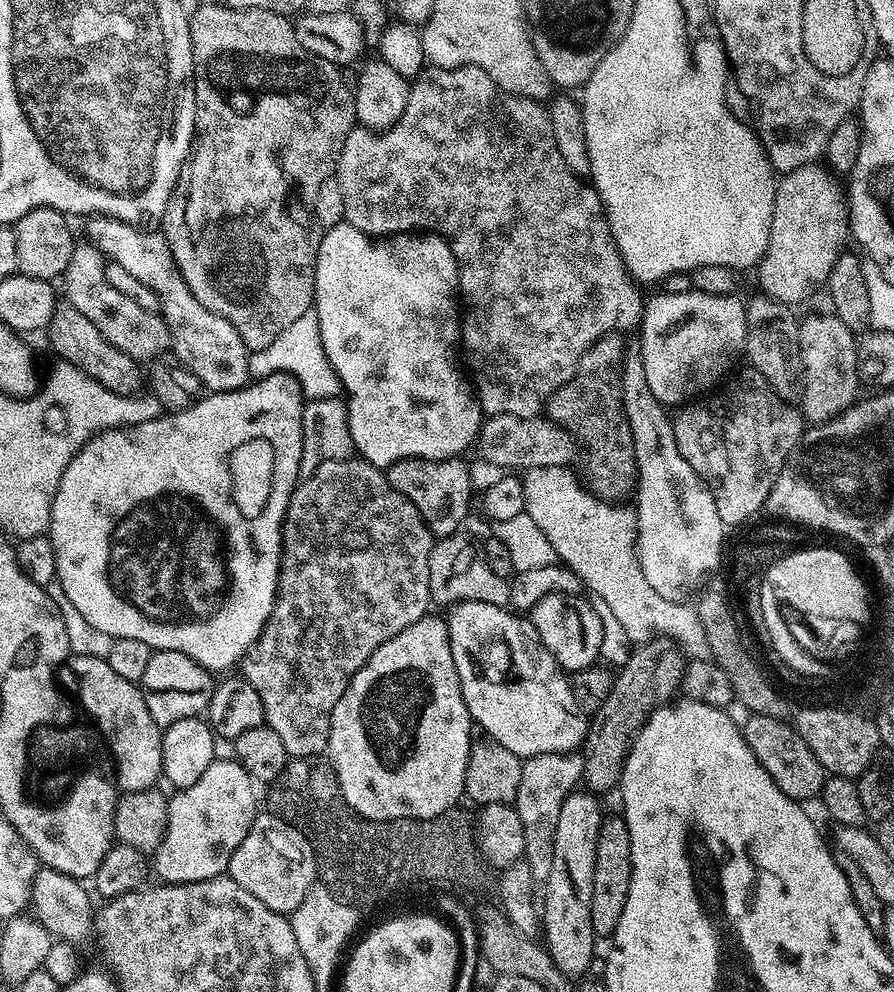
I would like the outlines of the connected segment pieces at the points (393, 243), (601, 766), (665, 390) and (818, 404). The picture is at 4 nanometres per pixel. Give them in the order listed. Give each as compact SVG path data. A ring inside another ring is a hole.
M345 222L338 225L338 230L334 230L334 240L342 248L348 244L348 248L366 248L364 252L364 268L368 272L368 302L370 302L370 326L364 330L364 352L354 356L354 362L350 366L344 366L344 376L340 379L341 389L346 393L346 403L348 405L348 425L352 435L352 447L369 464L374 465L381 470L387 470L394 462L398 460L417 458L420 460L450 460L459 457L460 452L464 452L468 447L470 449L477 441L480 435L482 413L480 411L480 402L474 395L473 385L469 377L456 365L456 356L458 360L458 345L462 340L462 312L458 307L458 289L460 286L460 269L456 267L456 259L450 250L447 240L435 234L397 234L387 238L373 238L372 246L368 246L361 236L352 234L350 225Z
M660 638L649 640L633 651L630 662L626 662L626 666L619 669L618 675L613 679L606 702L602 702L602 706L590 720L586 743L582 748L582 780L587 791L601 794L600 792L608 792L611 788L613 791L619 785L628 750L632 747L637 732L657 708L669 703L681 691L685 667L685 657L678 651L677 645Z
M695 290L680 294L661 291L657 295L653 300L649 299L645 303L644 319L638 328L638 333L640 332L638 351L646 366L646 383L650 386L650 394L654 394L654 398L658 398L658 402L662 405L680 406L707 393L713 386L719 385L720 375L727 370L728 364L734 363L736 355L744 352L745 301L736 300L735 295L711 296Z
M831 314L808 316L800 320L798 334L800 347L800 380L804 393L798 407L805 419L813 425L827 424L857 403L856 387L861 387L858 367L858 340L838 318Z

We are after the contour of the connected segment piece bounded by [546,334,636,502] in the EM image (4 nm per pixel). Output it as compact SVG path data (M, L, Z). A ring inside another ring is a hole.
M609 334L601 338L600 340L595 340L589 348L582 353L580 356L580 361L576 364L576 373L570 378L570 382L566 382L558 389L556 393L549 396L546 401L546 416L547 419L558 425L560 428L564 428L568 432L569 436L572 437L573 441L577 445L580 444L584 447L584 476L588 481L586 481L586 487L589 492L594 496L600 497L601 500L607 500L609 502L624 502L624 500L633 495L636 486L636 459L632 453L632 431L628 429L628 419L624 413L624 403L622 402L622 390L620 389L620 376L624 369L624 358L626 355L626 347L624 348L625 337L620 334Z

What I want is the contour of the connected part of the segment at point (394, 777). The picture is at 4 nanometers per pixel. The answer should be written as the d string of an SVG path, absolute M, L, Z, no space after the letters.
M429 614L422 617L418 622L406 626L406 630L402 630L394 638L382 642L382 646L378 646L378 650L374 650L374 654L370 654L368 661L353 674L342 694L342 698L338 698L338 706L334 706L332 711L326 756L330 761L330 767L336 771L336 780L340 783L341 796L352 807L352 811L356 815L363 816L366 820L369 820L372 816L377 816L379 820L385 822L433 820L435 816L441 816L443 812L453 811L459 805L456 803L462 800L464 796L466 762L474 739L472 728L474 729L474 721L468 712L466 702L462 698L458 670L454 666L454 654L448 637L448 621L443 615Z

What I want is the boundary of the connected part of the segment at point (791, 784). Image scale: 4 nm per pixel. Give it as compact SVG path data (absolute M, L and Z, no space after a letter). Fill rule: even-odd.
M755 714L747 718L749 720L743 721L742 724L744 741L746 746L750 746L754 758L758 758L758 762L762 764L762 770L766 770L766 774L774 778L774 786L778 786L782 794L786 794L794 801L815 801L824 789L826 773L818 762L818 758L814 758L810 746L806 746L802 734L798 734L788 720Z

